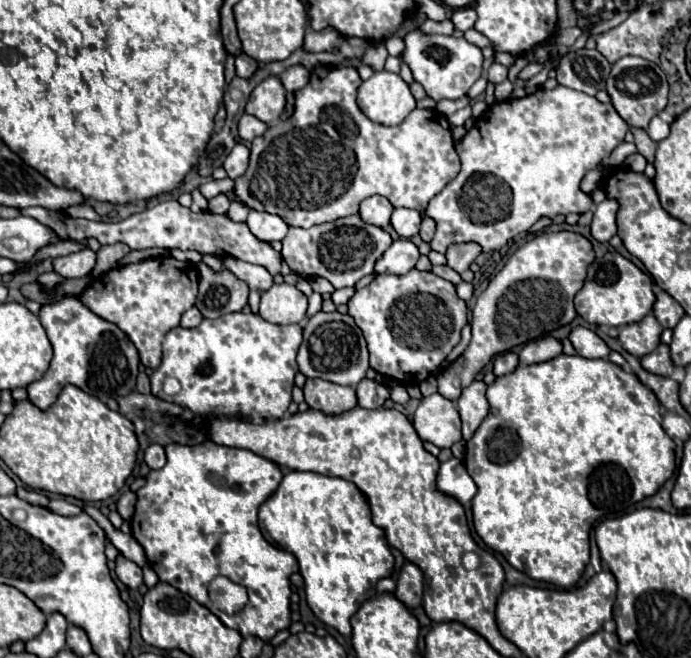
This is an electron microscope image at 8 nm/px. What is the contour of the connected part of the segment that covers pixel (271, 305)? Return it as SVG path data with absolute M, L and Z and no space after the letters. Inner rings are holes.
M282 283L272 285L268 291L262 293L260 299L260 317L276 323L276 325L290 325L300 323L306 317L308 299L302 291L298 291L294 285Z

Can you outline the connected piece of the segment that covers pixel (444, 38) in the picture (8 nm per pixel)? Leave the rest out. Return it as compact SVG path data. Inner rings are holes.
M420 27L406 33L402 37L404 51L402 61L410 67L414 81L418 81L428 97L434 101L440 99L460 99L468 93L468 89L474 85L476 79L482 77L482 51L480 47L468 43L464 37L452 37L452 35L424 35Z

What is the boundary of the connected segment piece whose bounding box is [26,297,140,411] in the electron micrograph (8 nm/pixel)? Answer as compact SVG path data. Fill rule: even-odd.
M64 297L60 301L42 305L38 317L54 347L54 357L46 375L26 387L26 399L34 407L46 411L66 385L80 387L84 393L102 399L116 399L134 391L140 359L136 347L120 327L94 315L78 297Z

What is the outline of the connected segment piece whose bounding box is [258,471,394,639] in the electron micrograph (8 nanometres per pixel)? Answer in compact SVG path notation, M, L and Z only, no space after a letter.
M288 471L276 493L260 507L258 517L264 537L268 531L276 547L288 549L296 557L312 613L350 639L350 617L362 601L376 593L376 583L394 571L390 545L384 531L372 523L368 501L360 489L344 479Z

